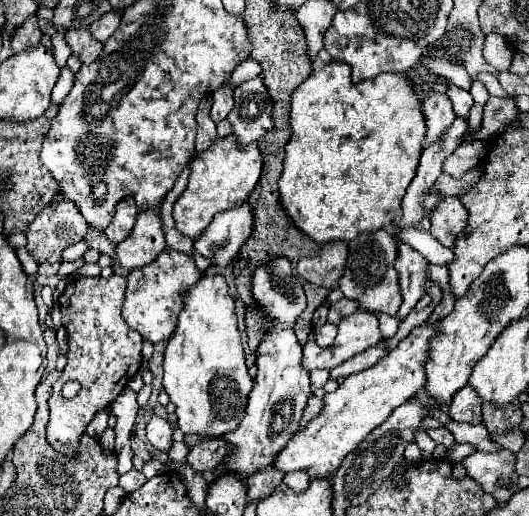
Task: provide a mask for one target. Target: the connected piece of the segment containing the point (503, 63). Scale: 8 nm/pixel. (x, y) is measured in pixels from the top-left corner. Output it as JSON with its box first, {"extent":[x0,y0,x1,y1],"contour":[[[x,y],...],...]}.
{"extent":[483,33,513,71],"contour":[[[493,33],[493,35],[487,35],[485,37],[485,43],[483,43],[483,57],[489,65],[493,65],[495,69],[499,71],[507,71],[509,65],[511,65],[511,59],[513,59],[513,49],[509,45],[509,41],[499,35],[499,33]]]}

